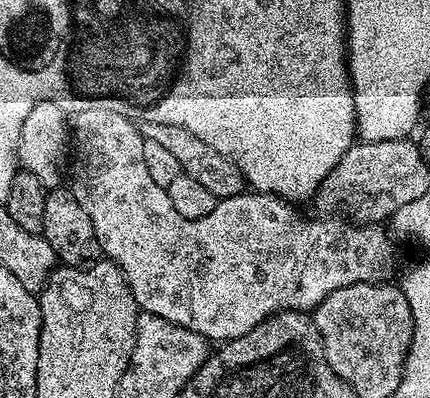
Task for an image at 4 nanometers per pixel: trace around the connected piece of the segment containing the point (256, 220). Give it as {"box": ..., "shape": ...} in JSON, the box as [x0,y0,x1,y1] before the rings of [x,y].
{"box":[70,109,396,341],"shape":[[[82,109],[74,115],[74,158],[70,163],[70,190],[74,197],[78,197],[78,205],[86,209],[90,221],[94,225],[94,233],[100,242],[101,252],[111,262],[120,268],[124,274],[124,280],[128,282],[130,293],[134,297],[137,308],[141,312],[157,315],[174,325],[182,325],[194,333],[204,336],[209,341],[227,341],[237,339],[250,329],[254,329],[262,321],[266,321],[270,316],[278,314],[280,311],[302,311],[311,312],[323,299],[330,297],[332,291],[346,285],[355,283],[382,283],[391,280],[392,274],[396,271],[396,247],[392,244],[392,239],[383,231],[383,226],[375,222],[364,221],[359,225],[353,225],[340,217],[320,217],[324,219],[307,219],[300,215],[299,206],[293,205],[287,199],[281,199],[279,195],[261,195],[259,193],[245,193],[235,195],[229,199],[221,199],[216,204],[214,213],[210,213],[201,219],[187,219],[170,205],[170,197],[167,190],[158,185],[154,185],[150,172],[144,171],[146,160],[142,158],[142,145],[144,136],[141,135],[139,126],[133,120],[128,119],[122,113],[117,113],[114,109]]]}

